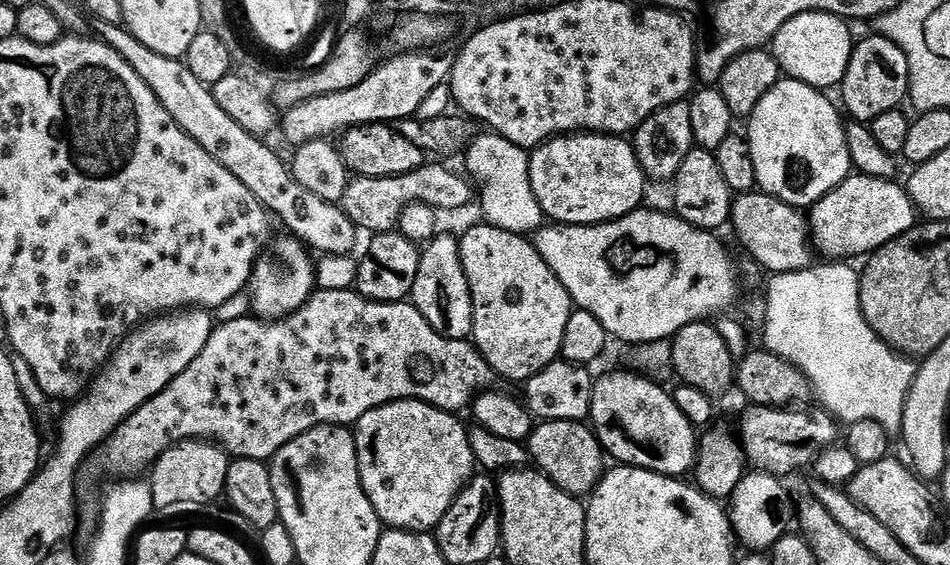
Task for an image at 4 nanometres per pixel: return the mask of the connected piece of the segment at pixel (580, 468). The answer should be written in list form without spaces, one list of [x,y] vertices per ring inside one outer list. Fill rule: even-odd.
[[[545,420],[537,423],[526,441],[531,463],[566,494],[577,498],[587,497],[596,491],[606,471],[606,453],[595,432],[587,423],[578,420]]]

